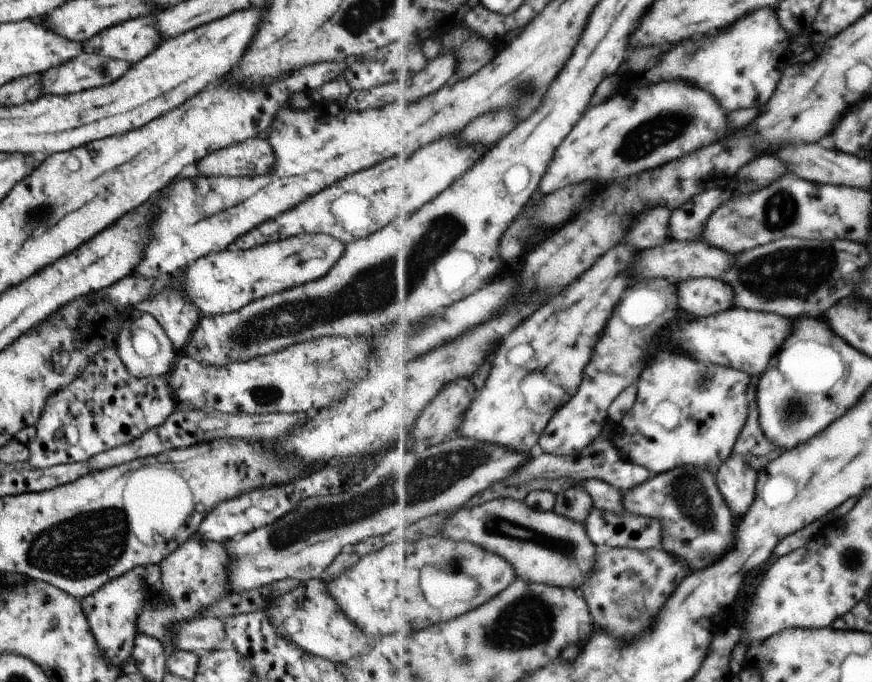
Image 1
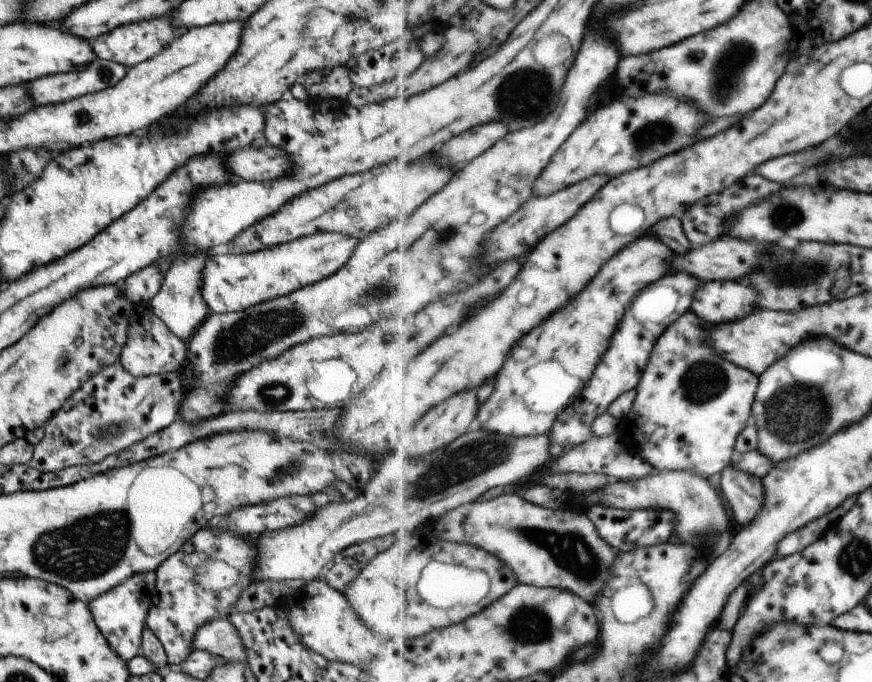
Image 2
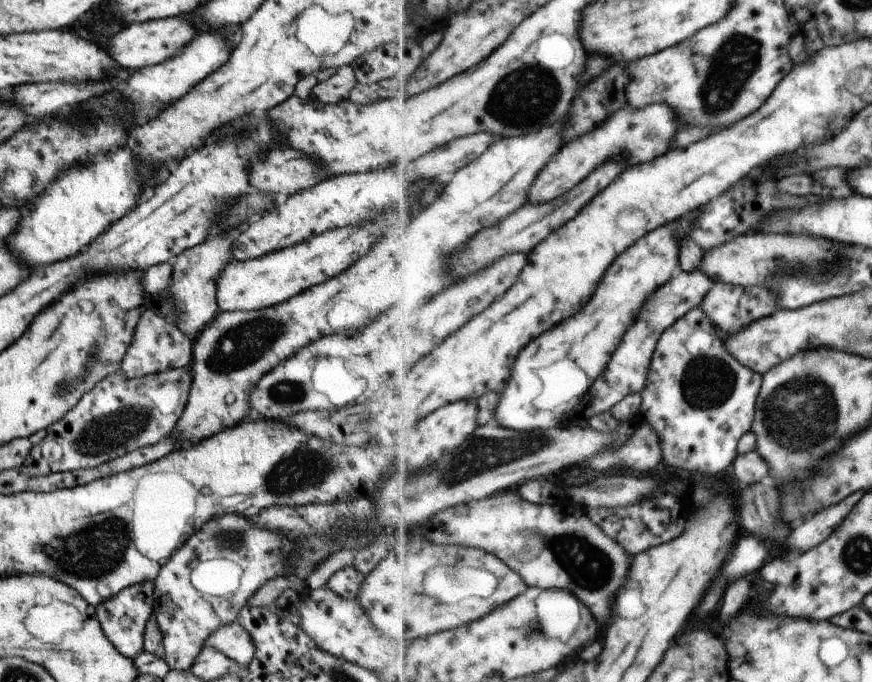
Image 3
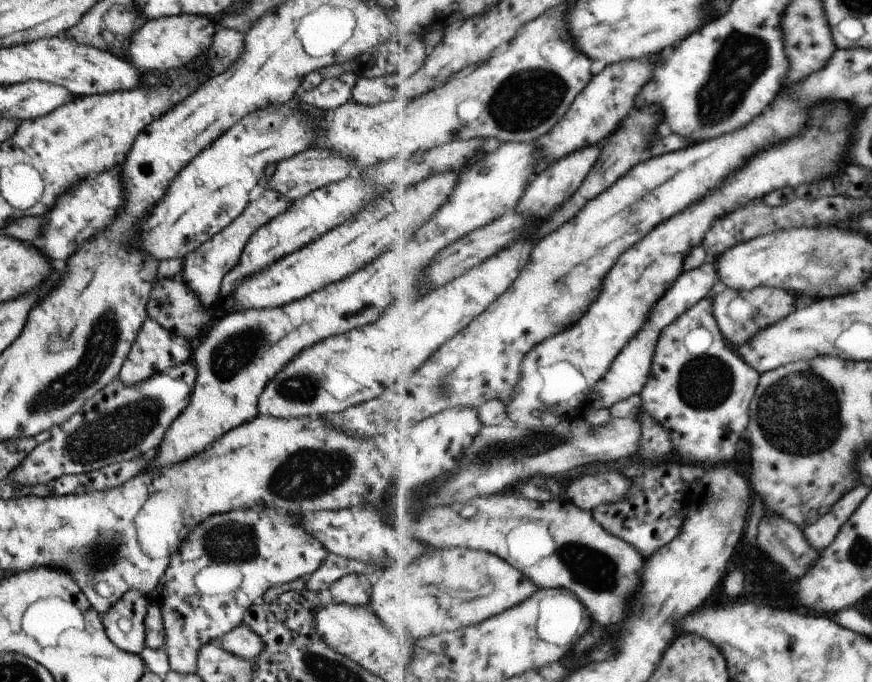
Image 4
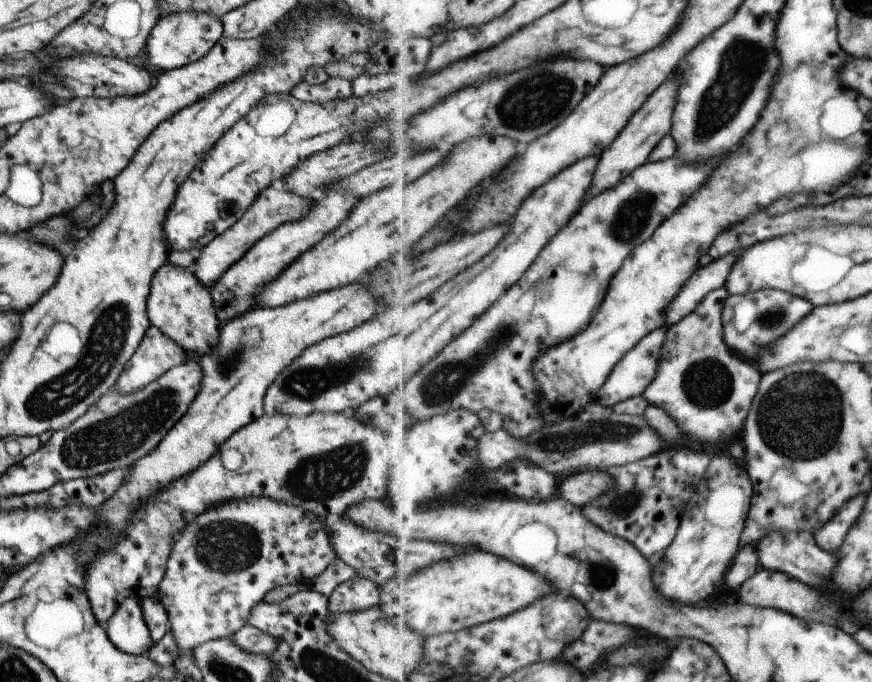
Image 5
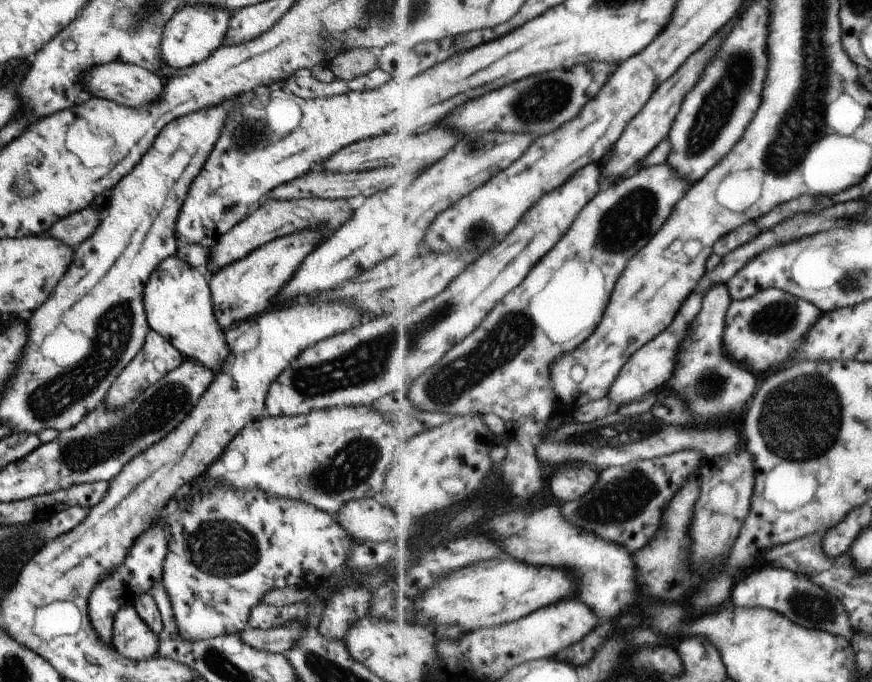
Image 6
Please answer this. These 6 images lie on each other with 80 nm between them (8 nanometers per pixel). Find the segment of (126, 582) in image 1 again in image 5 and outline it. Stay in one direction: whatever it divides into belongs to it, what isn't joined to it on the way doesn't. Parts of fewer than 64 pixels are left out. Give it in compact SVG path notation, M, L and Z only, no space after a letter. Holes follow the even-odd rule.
M124 598L103 627L110 644L124 653L139 656L153 645L139 599Z

